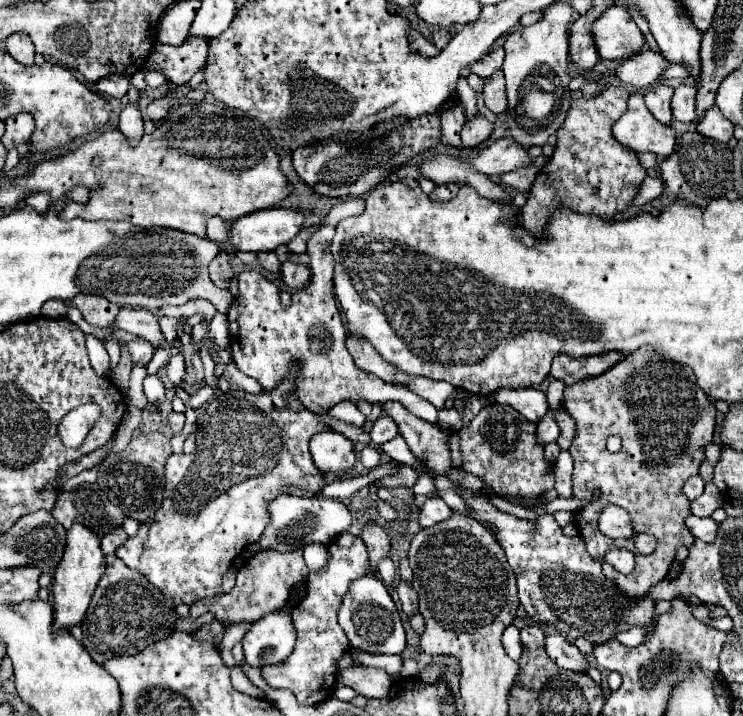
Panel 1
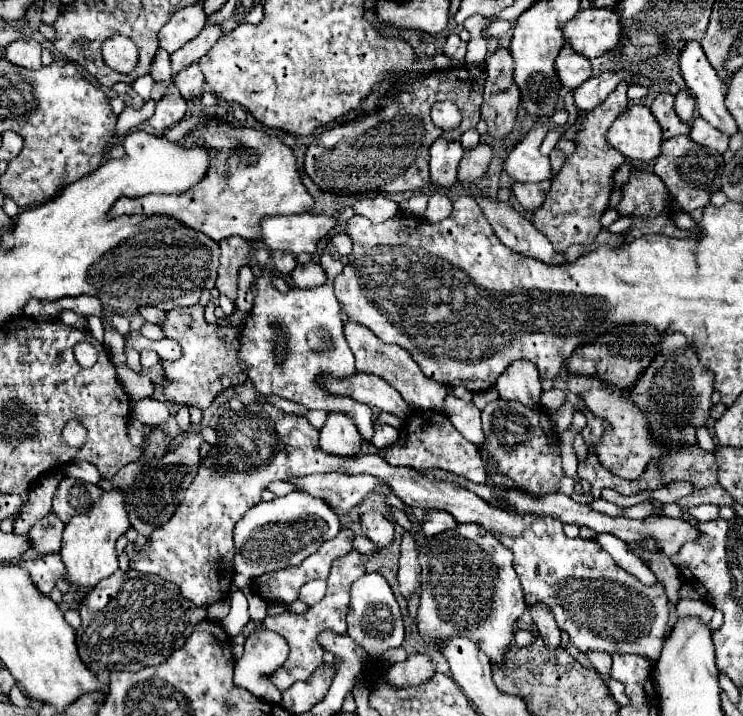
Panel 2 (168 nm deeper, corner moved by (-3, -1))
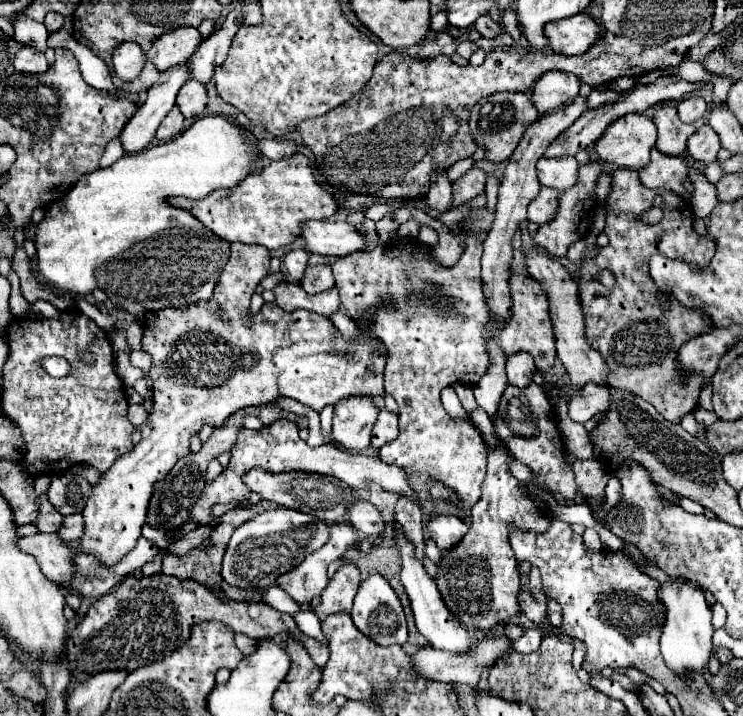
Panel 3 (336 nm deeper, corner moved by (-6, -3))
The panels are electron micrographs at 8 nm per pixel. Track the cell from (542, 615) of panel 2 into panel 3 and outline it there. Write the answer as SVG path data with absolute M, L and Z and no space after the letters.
M532 567L532 571L528 575L528 583L524 587L520 587L518 601L520 601L522 613L530 621L542 623L546 619L546 595L542 593L542 579L540 579L538 567Z

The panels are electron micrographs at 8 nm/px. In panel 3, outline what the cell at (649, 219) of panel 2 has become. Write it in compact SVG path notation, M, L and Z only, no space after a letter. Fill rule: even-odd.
M634 169L612 171L612 189L606 199L604 233L608 235L610 243L598 249L594 257L584 259L574 273L586 315L588 343L594 345L608 363L608 385L612 389L638 395L652 403L670 423L680 423L680 419L698 405L704 379L694 373L680 375L678 349L688 339L712 331L714 325L704 311L686 309L678 301L666 297L664 291L652 281L648 261L654 253L660 253L668 259L678 259L702 269L714 257L716 243L710 237L694 231L694 213L688 199L682 199L672 191L650 191L642 187ZM656 193L662 195L664 217L656 225L644 225L638 221L638 215L652 207ZM600 271L610 271L614 275L614 287L608 289L598 281Z

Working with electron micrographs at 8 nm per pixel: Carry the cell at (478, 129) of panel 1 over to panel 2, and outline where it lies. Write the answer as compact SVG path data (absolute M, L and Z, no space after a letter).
M483 141L477 147L465 151L465 155L461 159L461 165L459 165L459 173L457 173L459 181L471 183L471 181L477 181L479 177L483 177L483 173L489 167L491 155L493 155L491 145L483 143Z

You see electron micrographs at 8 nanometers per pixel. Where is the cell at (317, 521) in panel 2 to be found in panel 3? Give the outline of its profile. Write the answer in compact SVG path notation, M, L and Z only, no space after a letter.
M284 507L264 511L232 533L222 561L222 579L236 589L264 591L280 575L298 567L308 553L318 551L328 539L328 529L330 527L326 523L312 515L304 515L302 511L290 511Z

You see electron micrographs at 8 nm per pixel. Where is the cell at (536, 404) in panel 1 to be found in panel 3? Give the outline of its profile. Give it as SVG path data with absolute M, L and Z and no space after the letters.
M518 351L518 355L510 355L506 363L506 373L508 373L508 383L516 387L526 387L532 383L532 373L536 365L534 359L526 351Z

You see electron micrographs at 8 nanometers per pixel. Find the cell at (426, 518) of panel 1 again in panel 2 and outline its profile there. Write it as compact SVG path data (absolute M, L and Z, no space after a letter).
M431 509L431 511L425 513L425 519L423 519L423 533L425 533L427 537L431 537L431 535L443 533L443 531L455 527L455 525L457 525L457 521L455 521L455 517L453 517L451 513L439 511L439 509Z

